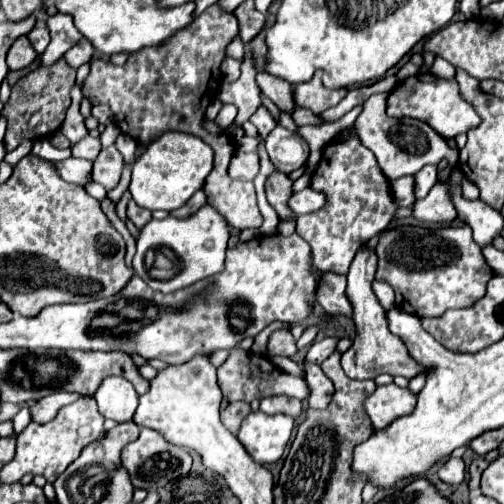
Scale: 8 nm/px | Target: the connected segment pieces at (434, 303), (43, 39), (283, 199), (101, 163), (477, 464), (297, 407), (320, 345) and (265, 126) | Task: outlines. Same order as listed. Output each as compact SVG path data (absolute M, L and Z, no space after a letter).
M393 228L383 230L381 240L375 248L379 256L377 266L377 280L383 280L391 284L395 290L395 308L413 314L413 316L441 316L445 310L451 308L467 308L473 304L473 300L479 300L485 294L487 282L493 278L493 270L485 262L481 248L475 244L471 228L439 228L439 230L427 230L427 228Z
M43 18L37 20L35 28L29 32L27 38L29 38L29 42L33 44L33 48L35 48L37 54L43 54L43 52L45 52L45 48L49 46L49 30L45 28L45 20L43 20Z
M273 172L267 182L265 182L265 194L267 194L267 200L269 204L275 208L275 212L279 216L293 216L293 212L289 212L289 206L287 206L287 200L289 196L293 194L291 190L291 180L287 174L283 172Z
M115 146L103 148L93 162L93 180L99 182L105 190L111 190L119 184L121 170L123 170L123 158Z
M475 458L473 462L471 462L471 466L469 466L469 488L471 490L479 490L479 480L481 480L481 474L483 474L483 470L487 468L489 464L485 462L485 458Z
M279 394L279 396L263 398L259 410L265 412L265 414L277 414L277 412L283 412L283 414L289 414L289 416L297 418L297 416L301 414L301 402L299 402L297 398Z
M331 336L317 340L317 342L307 350L307 360L315 362L315 364L321 364L323 360L327 360L327 358L335 352L337 342L339 342L339 338L331 338Z
M261 106L261 108L251 116L251 122L255 124L255 128L257 128L257 132L259 132L261 138L267 138L267 134L275 128L275 120L273 120L273 116L269 114L269 110L267 110L265 106Z

